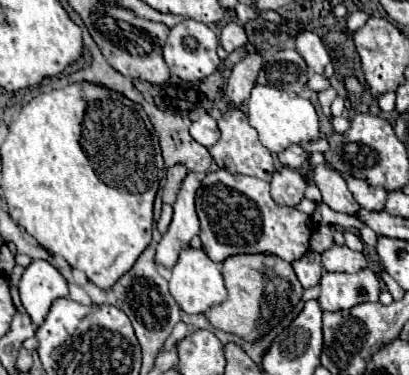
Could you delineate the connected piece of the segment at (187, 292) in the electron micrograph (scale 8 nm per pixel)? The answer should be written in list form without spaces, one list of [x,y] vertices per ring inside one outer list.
[[[185,248],[181,252],[179,262],[173,268],[173,276],[169,280],[169,292],[179,304],[179,308],[185,310],[187,314],[205,314],[211,306],[223,304],[227,296],[219,266],[213,260],[209,260],[209,256],[203,250],[193,250],[193,248]]]

